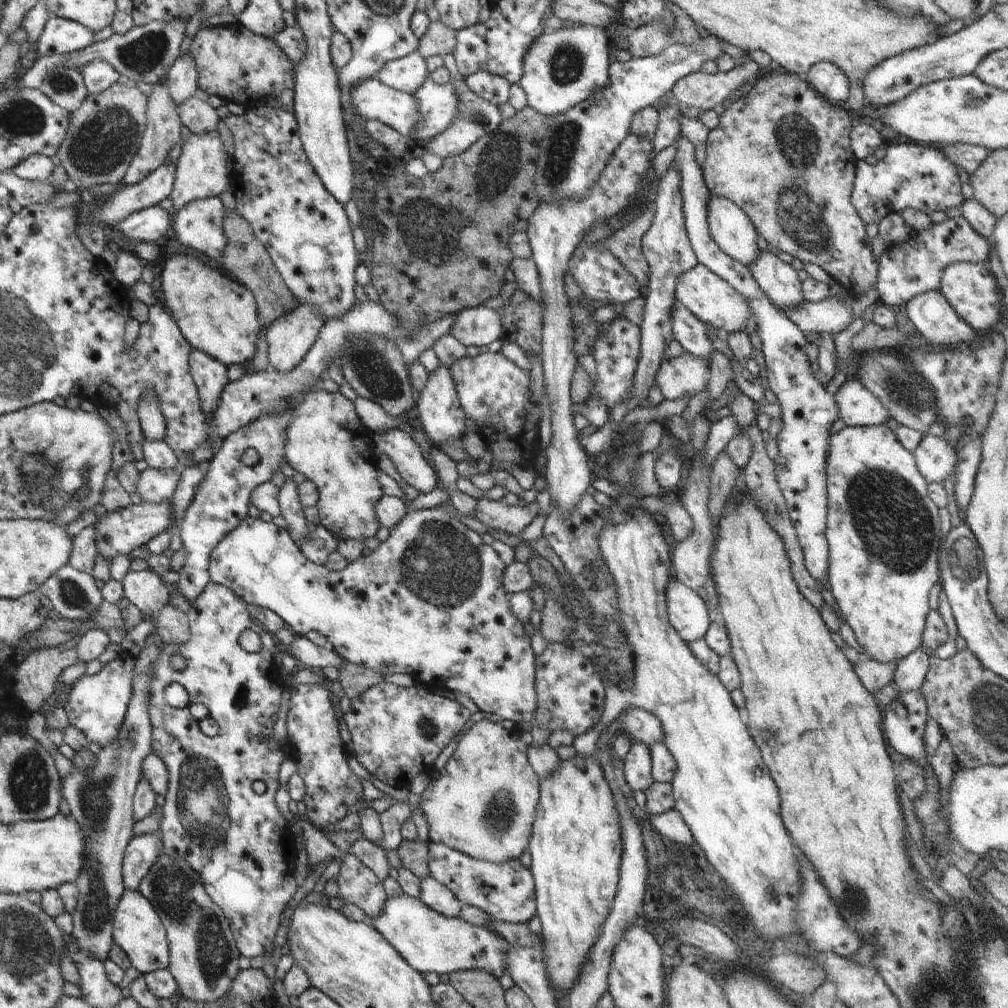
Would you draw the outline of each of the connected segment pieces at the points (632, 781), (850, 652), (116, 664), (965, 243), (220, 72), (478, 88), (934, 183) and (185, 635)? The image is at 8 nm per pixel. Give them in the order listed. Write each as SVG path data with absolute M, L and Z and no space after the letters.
M633 741L623 760L626 782L632 790L646 791L655 782L652 778L652 756L646 744Z
M844 644L841 652L853 666L854 673L863 682L864 688L874 695L880 692L887 683L893 681L897 662L871 663L867 657L856 652L854 648Z
M121 651L118 658L94 676L76 680L70 687L68 698L64 702L64 709L68 715L69 724L77 728L86 736L88 741L96 742L101 746L110 744L122 726L130 698L132 698L132 680L136 676L137 658L126 651Z
M960 216L960 218L947 218L941 224L932 224L930 228L926 230L914 230L909 241L902 242L902 244L896 244L892 249L886 249L884 254L880 256L880 260L877 263L877 278L876 289L879 295L880 301L884 305L906 305L914 296L929 292L930 290L938 291L940 288L940 277L942 270L953 263L982 263L987 264L992 254L992 240L984 238L970 226L966 220Z
M237 22L229 28L201 28L190 44L189 54L196 64L197 86L208 95L242 102L245 109L263 105L293 110L294 64L271 39L258 36Z
M476 72L465 78L468 90L472 90L478 98L490 102L500 108L502 104L509 103L511 85L502 76L490 72Z
M902 142L886 148L886 156L878 164L858 160L851 195L852 206L865 225L879 224L891 213L902 213L907 208L930 215L935 211L958 208L964 201L956 166L939 148Z
M166 604L157 614L154 632L165 644L184 644L190 638L188 618L172 604Z

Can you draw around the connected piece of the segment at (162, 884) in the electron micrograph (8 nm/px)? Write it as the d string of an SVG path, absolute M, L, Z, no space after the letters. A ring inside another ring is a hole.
M162 850L137 890L150 902L162 922L170 956L167 970L178 984L178 995L197 1002L213 1002L226 996L241 970L238 963L241 955L225 916L202 888L200 876L186 860L168 856Z

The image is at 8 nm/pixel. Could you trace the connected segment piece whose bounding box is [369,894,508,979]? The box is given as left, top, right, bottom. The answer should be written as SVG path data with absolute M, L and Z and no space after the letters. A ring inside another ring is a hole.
M403 894L386 898L382 914L369 924L421 974L451 974L460 970L486 970L500 979L506 974L504 958L508 943L488 927L476 927L459 917L446 917L425 906L420 900Z

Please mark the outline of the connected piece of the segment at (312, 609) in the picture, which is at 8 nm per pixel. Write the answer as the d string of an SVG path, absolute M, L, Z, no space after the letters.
M442 505L427 510L408 510L406 516L402 516L400 522L392 528L386 542L382 542L372 554L350 562L344 570L339 572L327 570L325 566L314 564L307 557L304 557L304 554L286 530L249 515L244 516L242 522L232 532L224 534L224 538L212 548L208 562L211 582L230 588L246 604L271 610L292 628L294 635L306 636L311 630L319 632L332 644L333 651L348 662L352 662L352 664L364 666L383 676L407 673L413 677L413 680L419 686L428 684L432 688L447 688L450 691L460 692L460 694L470 698L481 711L487 712L491 716L498 715L503 721L511 720L516 725L519 722L534 723L534 714L536 714L535 655L531 647L531 638L526 635L522 622L518 618L514 618L512 612L510 612L509 595L502 588L504 570L506 570L506 565L496 550L489 544L484 543L480 534L468 528L460 518L453 516Z

